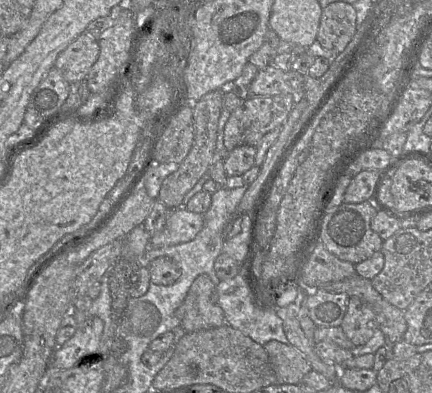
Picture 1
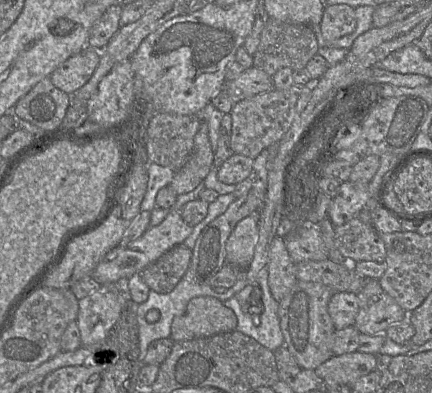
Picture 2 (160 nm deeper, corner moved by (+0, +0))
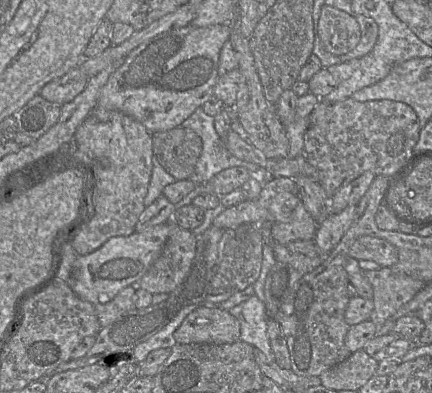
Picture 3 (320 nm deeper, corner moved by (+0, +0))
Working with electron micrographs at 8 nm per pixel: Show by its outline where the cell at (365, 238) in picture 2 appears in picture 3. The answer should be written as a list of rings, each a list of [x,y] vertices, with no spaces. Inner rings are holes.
[[[360,236],[349,248],[349,257],[370,260],[381,267],[391,267],[398,261],[398,251],[388,241],[374,236]]]

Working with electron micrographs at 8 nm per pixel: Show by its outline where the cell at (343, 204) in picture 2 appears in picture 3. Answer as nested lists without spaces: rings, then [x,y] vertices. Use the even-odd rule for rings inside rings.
[[[350,205],[338,214],[328,214],[318,224],[314,242],[321,255],[327,256],[340,242],[354,219],[357,205]]]

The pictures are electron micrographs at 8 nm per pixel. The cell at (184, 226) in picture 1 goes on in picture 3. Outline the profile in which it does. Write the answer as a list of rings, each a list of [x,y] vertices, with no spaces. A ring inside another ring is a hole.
[[[161,223],[143,232],[134,232],[129,236],[115,236],[101,247],[87,255],[78,255],[67,283],[81,299],[96,304],[105,304],[119,291],[138,281],[160,256],[169,233],[169,224]]]

